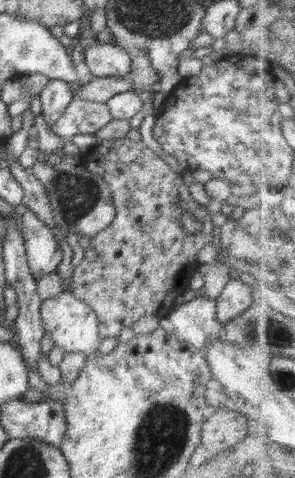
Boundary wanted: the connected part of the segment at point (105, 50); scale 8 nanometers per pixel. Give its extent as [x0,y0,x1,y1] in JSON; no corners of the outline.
[84,41,134,77]

